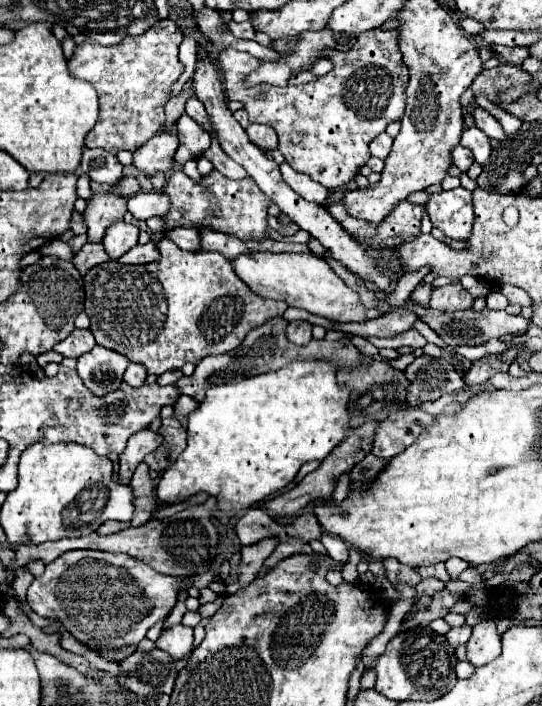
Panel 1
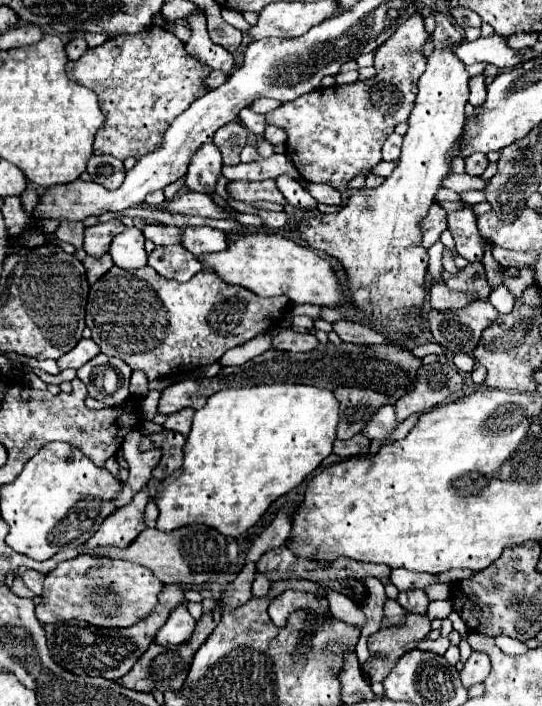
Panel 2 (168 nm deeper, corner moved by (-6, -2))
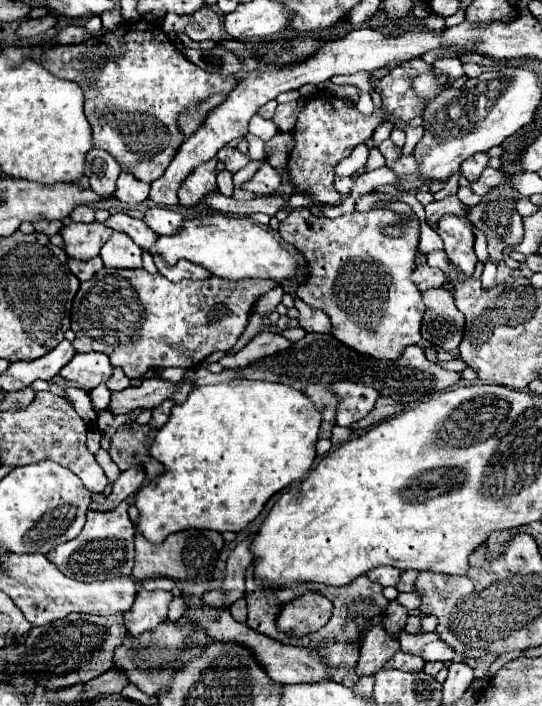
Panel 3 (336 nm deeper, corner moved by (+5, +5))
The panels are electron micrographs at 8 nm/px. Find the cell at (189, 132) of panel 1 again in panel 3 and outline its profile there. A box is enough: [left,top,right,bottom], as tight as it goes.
[178,158,218,208]

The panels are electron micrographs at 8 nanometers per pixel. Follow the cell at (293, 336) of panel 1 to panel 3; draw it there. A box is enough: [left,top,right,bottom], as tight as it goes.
[220,332,290,368]

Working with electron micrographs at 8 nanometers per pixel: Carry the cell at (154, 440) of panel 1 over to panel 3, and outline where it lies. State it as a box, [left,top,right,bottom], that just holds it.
[94,466,144,512]

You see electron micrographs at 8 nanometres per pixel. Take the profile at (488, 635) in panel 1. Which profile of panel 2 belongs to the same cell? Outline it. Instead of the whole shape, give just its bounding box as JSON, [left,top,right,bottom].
[461,651,491,687]

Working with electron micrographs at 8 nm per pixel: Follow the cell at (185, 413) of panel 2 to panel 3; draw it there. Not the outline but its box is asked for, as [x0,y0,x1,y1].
[148,400,174,430]

